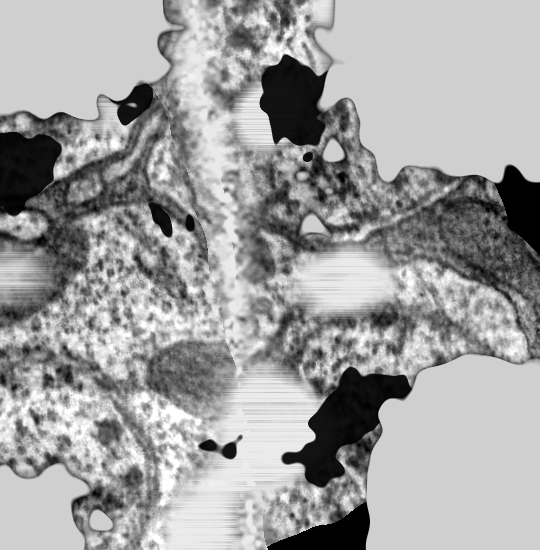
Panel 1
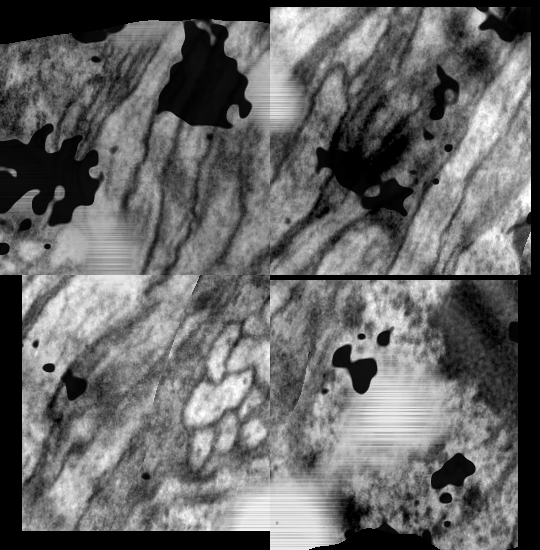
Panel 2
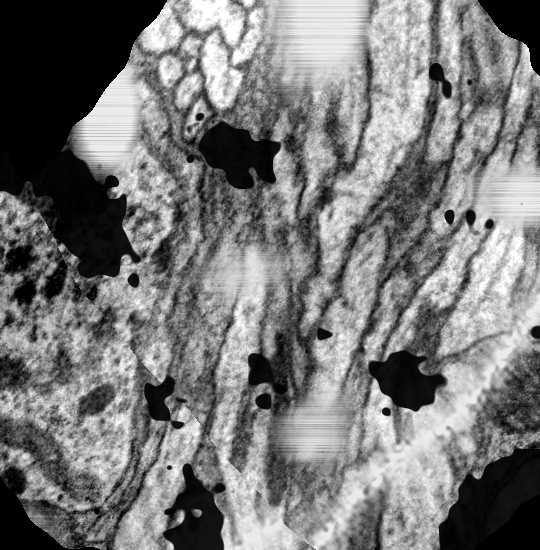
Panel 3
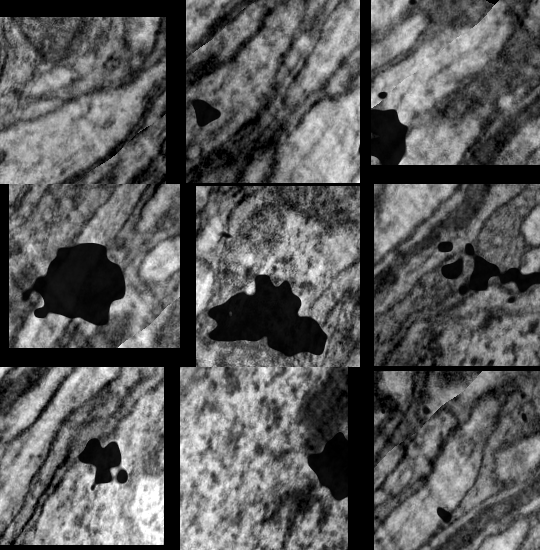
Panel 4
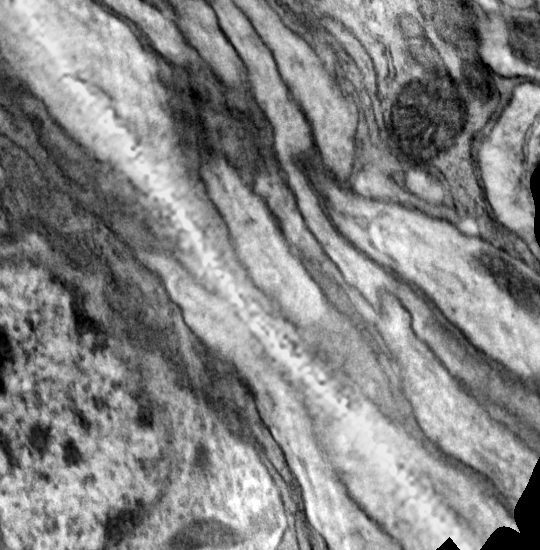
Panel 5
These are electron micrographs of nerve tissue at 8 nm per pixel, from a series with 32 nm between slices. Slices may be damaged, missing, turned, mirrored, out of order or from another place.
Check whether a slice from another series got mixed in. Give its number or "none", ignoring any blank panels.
1

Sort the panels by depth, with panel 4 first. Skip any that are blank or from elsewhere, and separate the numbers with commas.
4, 5, 3, 2

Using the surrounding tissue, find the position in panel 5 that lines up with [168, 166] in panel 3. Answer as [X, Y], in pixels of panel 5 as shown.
[17, 264]

